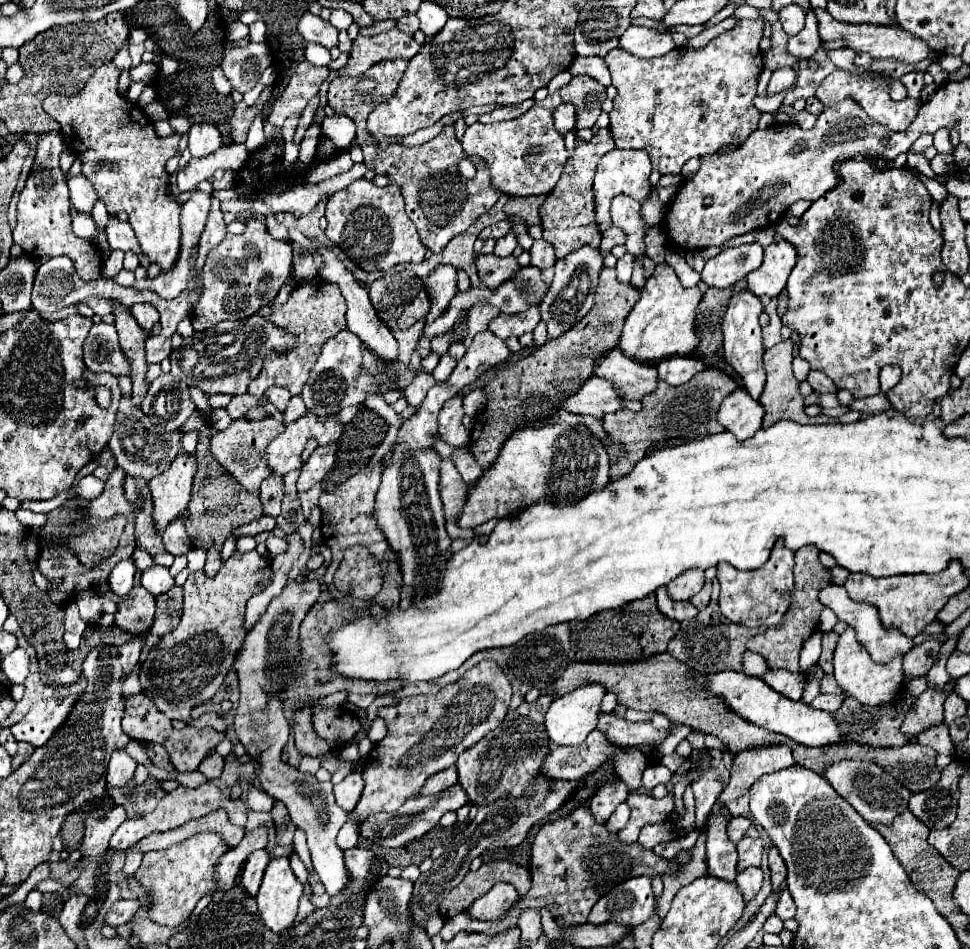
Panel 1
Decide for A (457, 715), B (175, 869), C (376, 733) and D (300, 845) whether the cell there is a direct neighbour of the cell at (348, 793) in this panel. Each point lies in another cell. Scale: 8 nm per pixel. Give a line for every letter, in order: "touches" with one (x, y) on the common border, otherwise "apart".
A: touches (361, 793)
B: apart
C: apart
D: apart

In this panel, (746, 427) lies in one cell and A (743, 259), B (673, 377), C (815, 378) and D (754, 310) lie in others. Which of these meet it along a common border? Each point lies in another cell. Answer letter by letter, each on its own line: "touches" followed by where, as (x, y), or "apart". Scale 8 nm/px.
A: apart
B: apart
C: apart
D: touches (748, 393)

